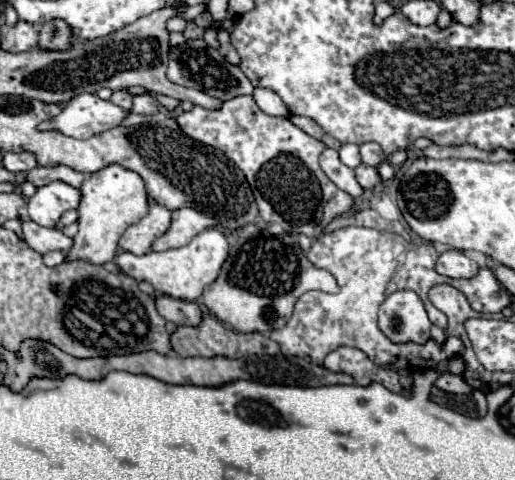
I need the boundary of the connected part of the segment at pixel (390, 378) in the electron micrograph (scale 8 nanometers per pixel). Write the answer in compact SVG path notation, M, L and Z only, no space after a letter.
M342 345L334 351L330 351L326 355L324 367L328 367L330 371L344 371L344 373L352 375L356 385L368 385L368 383L376 381L376 383L384 383L386 389L396 391L396 393L400 393L400 389L402 389L398 383L396 371L376 367L366 357L366 353L362 353L360 349L354 349L354 347Z

